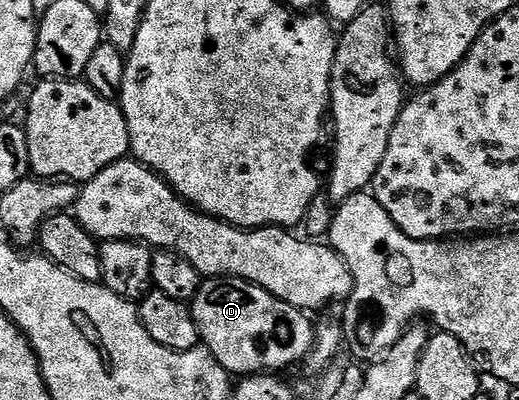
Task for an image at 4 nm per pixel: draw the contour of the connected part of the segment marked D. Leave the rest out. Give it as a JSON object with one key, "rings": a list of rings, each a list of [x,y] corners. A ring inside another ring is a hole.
{"rings":[[[208,277],[201,282],[200,288],[198,289],[198,293],[196,294],[196,298],[192,300],[191,304],[192,316],[194,317],[194,321],[198,325],[198,333],[200,334],[200,342],[203,346],[208,350],[212,356],[217,359],[218,362],[224,366],[224,370],[231,373],[236,377],[247,377],[250,375],[258,375],[261,373],[284,373],[280,371],[284,371],[287,367],[292,367],[295,363],[300,363],[309,358],[312,354],[313,347],[316,346],[316,333],[317,328],[312,327],[312,323],[307,314],[305,312],[299,311],[297,307],[294,305],[290,305],[286,301],[282,301],[278,297],[274,297],[269,291],[266,289],[262,289],[258,285],[254,285],[250,281],[246,281],[245,279],[229,279],[227,277]]]}

